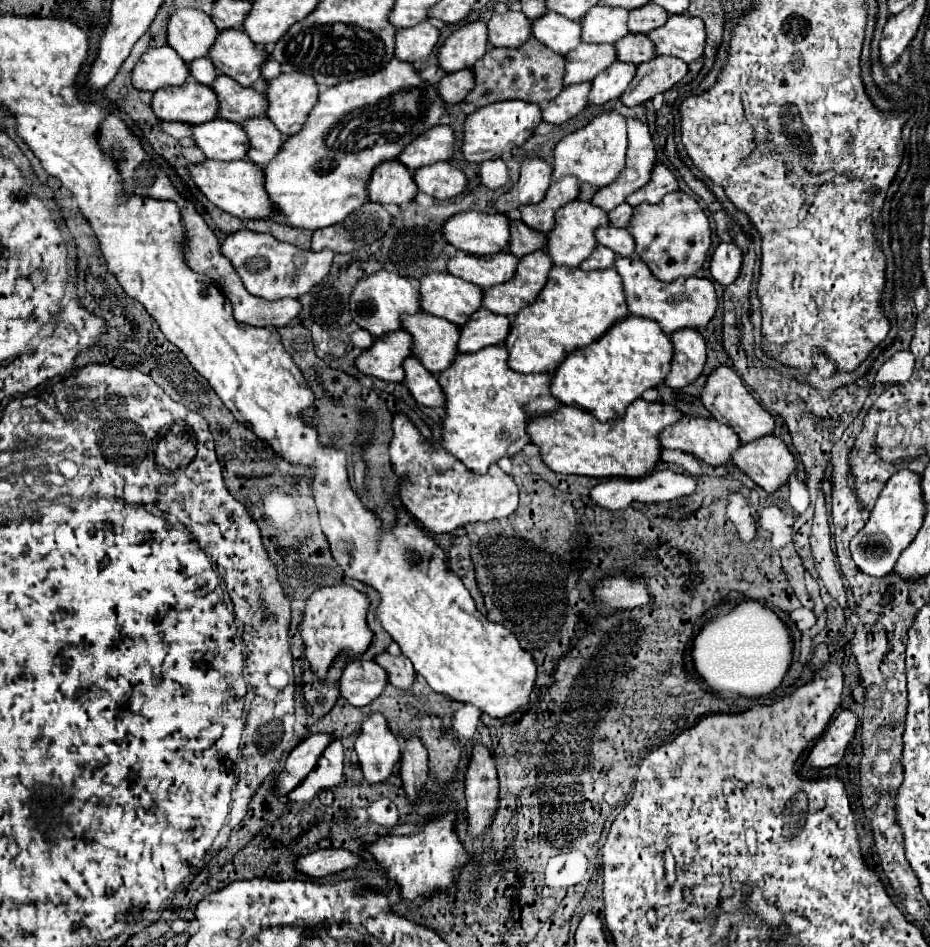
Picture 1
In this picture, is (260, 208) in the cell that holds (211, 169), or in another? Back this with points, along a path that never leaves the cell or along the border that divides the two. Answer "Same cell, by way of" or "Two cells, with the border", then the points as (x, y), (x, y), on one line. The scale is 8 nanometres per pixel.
Same cell, by way of (236, 199)

